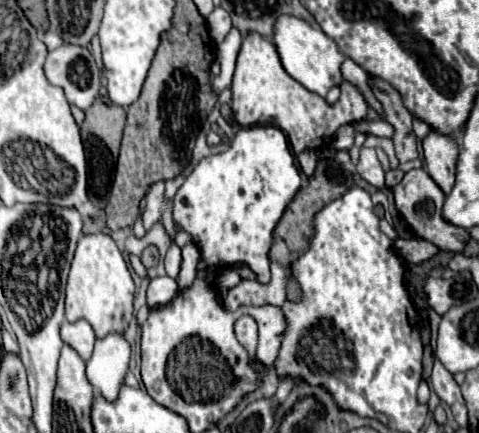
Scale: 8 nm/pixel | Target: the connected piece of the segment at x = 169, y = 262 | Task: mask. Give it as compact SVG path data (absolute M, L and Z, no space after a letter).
M172 242L172 244L170 244L170 250L168 250L168 254L166 254L166 260L164 260L166 274L168 274L170 278L176 278L176 276L178 276L180 260L182 260L182 256L180 256L180 248Z

